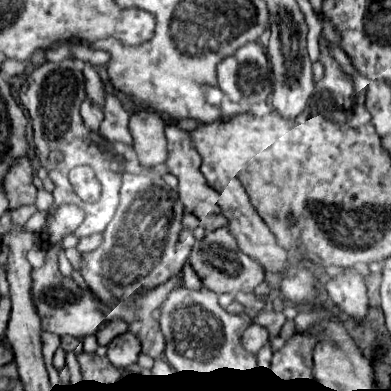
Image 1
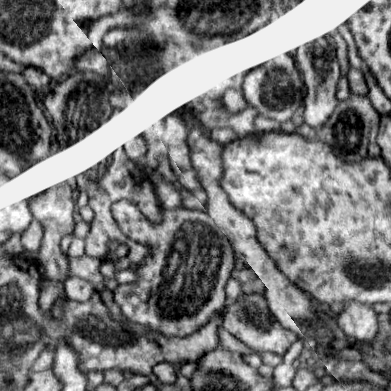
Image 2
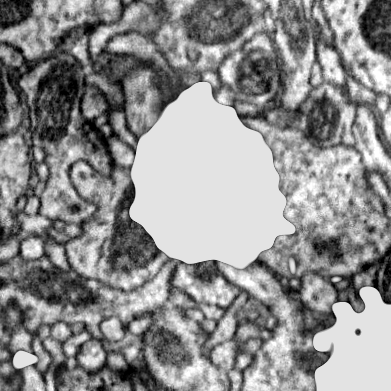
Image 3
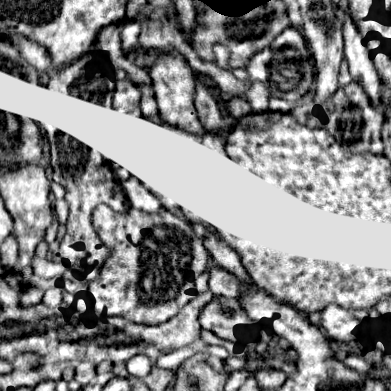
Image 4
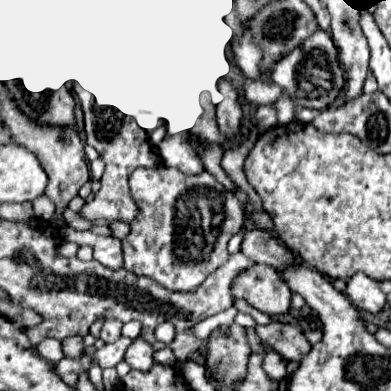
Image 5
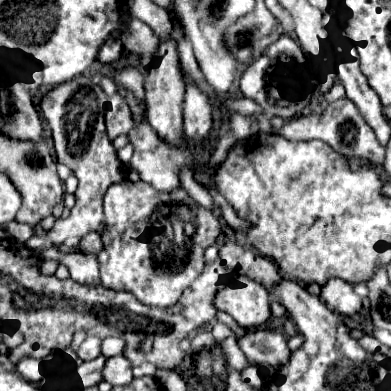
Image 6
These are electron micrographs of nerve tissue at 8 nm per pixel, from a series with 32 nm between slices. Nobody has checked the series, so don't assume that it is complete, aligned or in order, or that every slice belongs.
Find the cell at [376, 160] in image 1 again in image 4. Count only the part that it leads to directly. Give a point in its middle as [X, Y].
[327, 201]

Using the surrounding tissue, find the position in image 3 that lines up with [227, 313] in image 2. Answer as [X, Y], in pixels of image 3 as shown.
[174, 268]

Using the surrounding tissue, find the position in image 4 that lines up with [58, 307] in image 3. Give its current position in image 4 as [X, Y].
[82, 350]

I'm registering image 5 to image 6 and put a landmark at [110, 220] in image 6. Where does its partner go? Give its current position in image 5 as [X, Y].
[136, 203]

